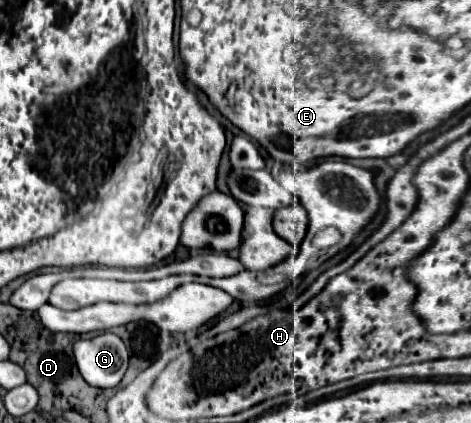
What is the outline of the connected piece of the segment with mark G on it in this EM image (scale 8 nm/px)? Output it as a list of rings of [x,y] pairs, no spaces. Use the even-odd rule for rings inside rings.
[[[108,332],[92,340],[74,342],[74,360],[90,386],[114,388],[128,368],[128,350],[116,334]]]

